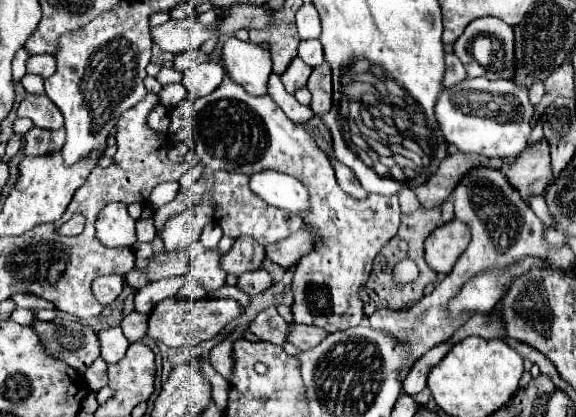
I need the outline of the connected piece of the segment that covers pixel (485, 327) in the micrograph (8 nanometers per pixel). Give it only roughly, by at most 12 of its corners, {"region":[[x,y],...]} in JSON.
{"region":[[471,316],[449,342],[457,344],[467,336],[503,338],[499,320]]}

